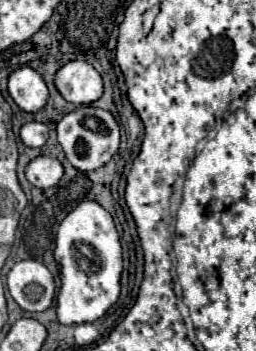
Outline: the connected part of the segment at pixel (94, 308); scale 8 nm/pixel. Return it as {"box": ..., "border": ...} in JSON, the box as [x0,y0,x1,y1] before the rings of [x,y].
{"box":[54,200,122,326],"border":[[[84,200],[58,226],[54,260],[60,268],[60,292],[56,298],[58,322],[72,326],[102,318],[120,296],[122,246],[112,216],[98,204]]]}

